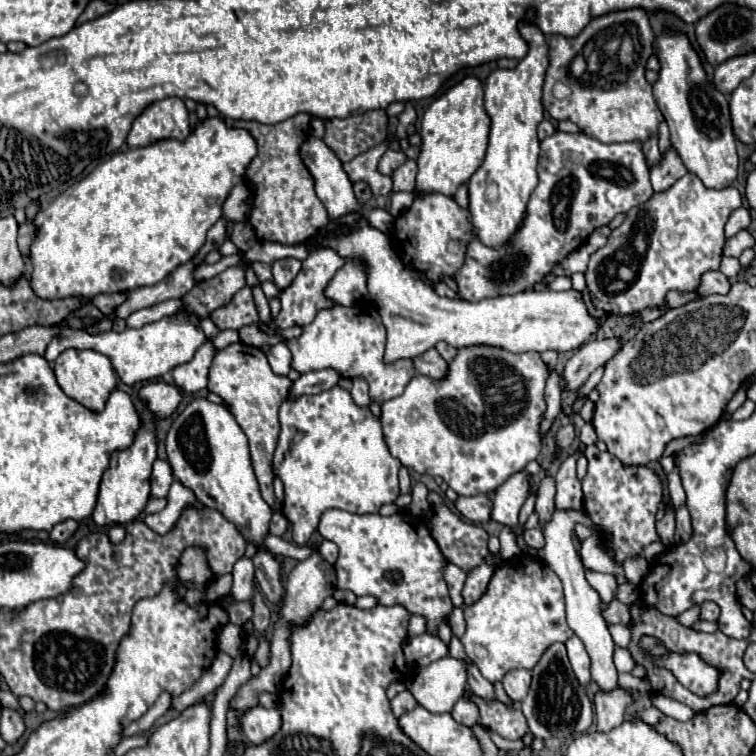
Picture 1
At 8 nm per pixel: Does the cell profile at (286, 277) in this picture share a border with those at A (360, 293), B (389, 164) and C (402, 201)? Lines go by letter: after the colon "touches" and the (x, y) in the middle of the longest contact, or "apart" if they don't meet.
A: apart
B: apart
C: apart

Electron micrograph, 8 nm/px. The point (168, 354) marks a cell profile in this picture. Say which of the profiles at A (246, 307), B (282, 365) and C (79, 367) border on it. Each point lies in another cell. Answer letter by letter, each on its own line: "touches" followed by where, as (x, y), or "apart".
A: touches (228, 303)
B: apart
C: touches (95, 351)

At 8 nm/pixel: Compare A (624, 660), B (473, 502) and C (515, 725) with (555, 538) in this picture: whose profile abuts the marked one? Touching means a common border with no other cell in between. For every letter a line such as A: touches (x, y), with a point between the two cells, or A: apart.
A: touches (613, 660)
B: apart
C: apart

